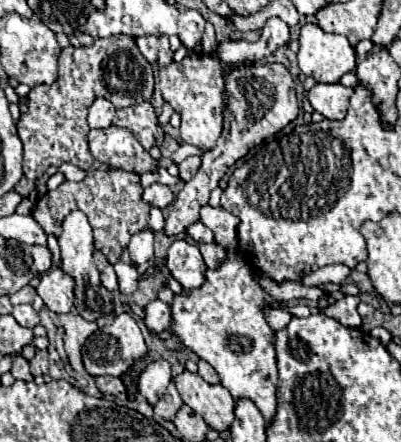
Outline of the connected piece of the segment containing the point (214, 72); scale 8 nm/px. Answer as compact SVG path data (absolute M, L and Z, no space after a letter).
M199 54L193 58L185 58L181 62L171 62L159 68L159 90L163 100L173 106L173 110L181 116L181 140L187 144L195 144L203 150L213 148L223 128L223 110L225 110L225 78L227 70L207 54Z

